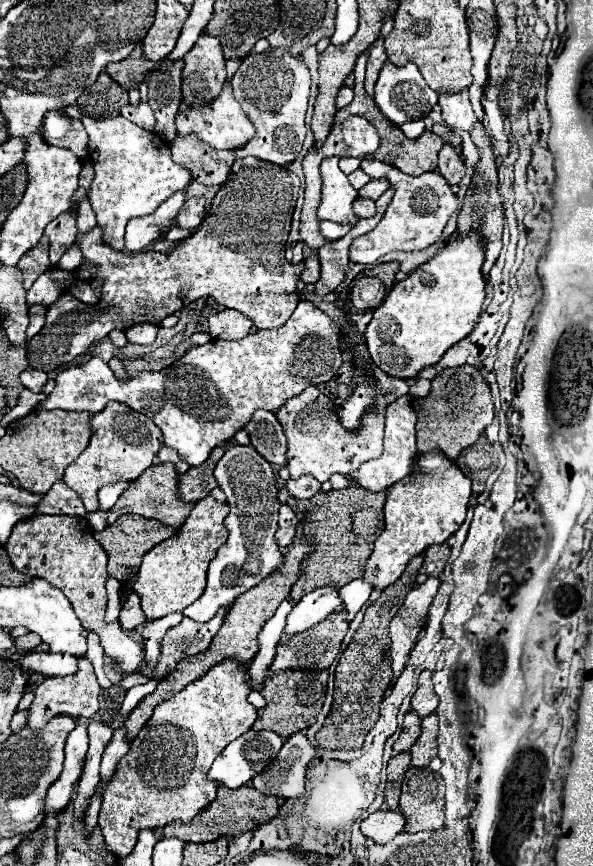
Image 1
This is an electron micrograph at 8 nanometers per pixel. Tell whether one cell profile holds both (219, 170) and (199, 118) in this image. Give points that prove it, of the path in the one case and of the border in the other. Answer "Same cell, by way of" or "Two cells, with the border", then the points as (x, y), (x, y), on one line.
Two cells, with the border (178, 135), (195, 135), (199, 140), (201, 140), (202, 143), (207, 144), (207, 146), (210, 146), (215, 150), (234, 151)

